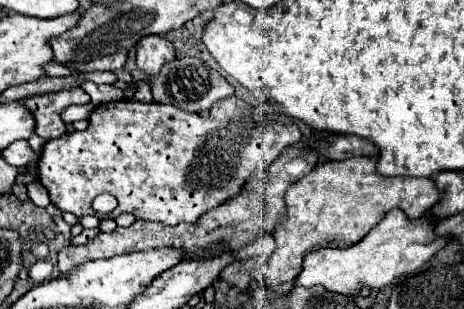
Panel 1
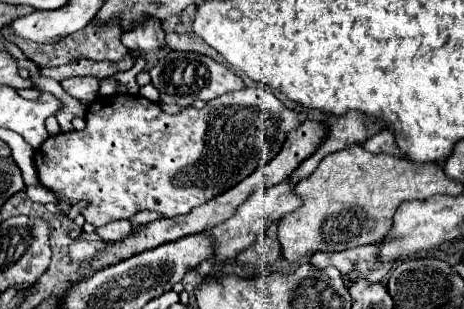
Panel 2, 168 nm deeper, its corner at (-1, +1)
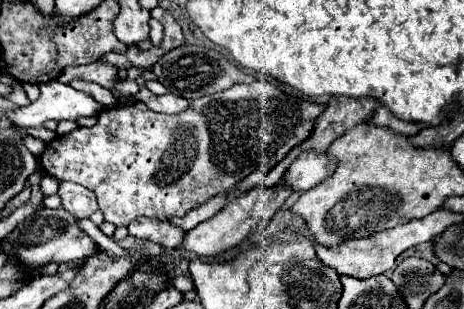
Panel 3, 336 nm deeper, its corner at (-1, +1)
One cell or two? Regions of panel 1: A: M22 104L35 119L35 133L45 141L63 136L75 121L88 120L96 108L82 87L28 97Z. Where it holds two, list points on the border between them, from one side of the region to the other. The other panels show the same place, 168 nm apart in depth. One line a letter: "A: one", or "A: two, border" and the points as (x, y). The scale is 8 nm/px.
A: two, border (91, 102), (89, 101), (84, 104), (72, 103), (69, 105), (60, 115), (67, 125)

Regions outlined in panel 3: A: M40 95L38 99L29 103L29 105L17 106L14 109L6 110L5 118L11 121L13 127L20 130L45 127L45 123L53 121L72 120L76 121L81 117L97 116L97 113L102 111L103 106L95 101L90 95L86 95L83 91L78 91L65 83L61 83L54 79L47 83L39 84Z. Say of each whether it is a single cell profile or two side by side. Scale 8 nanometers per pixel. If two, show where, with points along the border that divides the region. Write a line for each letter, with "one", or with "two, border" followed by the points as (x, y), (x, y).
A: one

